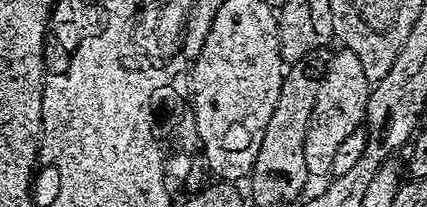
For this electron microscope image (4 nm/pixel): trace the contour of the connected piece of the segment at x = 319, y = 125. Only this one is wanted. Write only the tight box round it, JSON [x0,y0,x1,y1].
[305,48,371,179]

